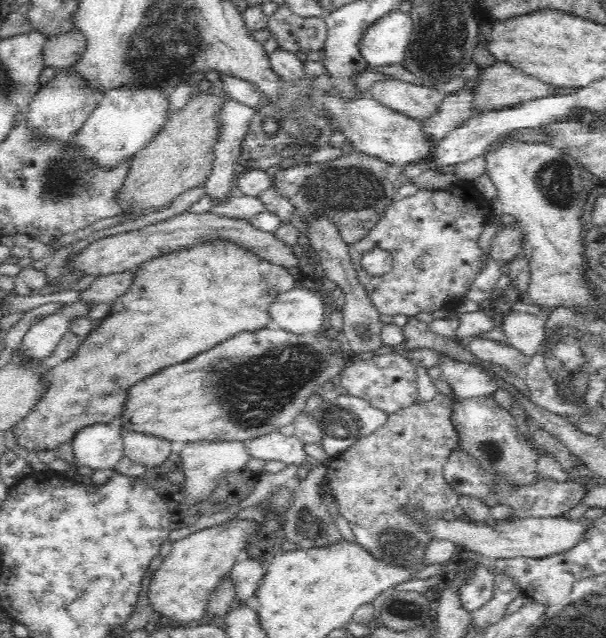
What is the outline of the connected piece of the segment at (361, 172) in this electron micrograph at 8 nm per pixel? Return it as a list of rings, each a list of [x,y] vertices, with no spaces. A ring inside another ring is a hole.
[[[353,149],[347,156],[322,163],[279,169],[273,173],[272,180],[276,190],[290,198],[305,221],[313,215],[313,211],[323,209],[339,226],[343,239],[352,246],[363,241],[374,230],[386,209],[399,199],[398,189],[409,183],[410,179],[403,168]]]

